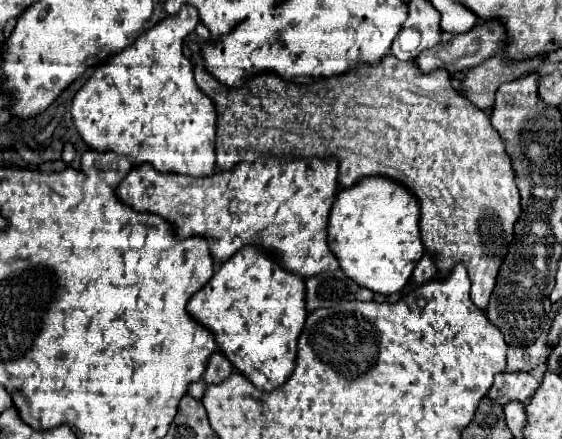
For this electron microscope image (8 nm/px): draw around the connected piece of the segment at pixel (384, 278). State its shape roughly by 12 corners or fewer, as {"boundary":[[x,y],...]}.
{"boundary":[[386,176],[342,188],[328,244],[348,278],[400,292],[424,254],[418,198]]}

